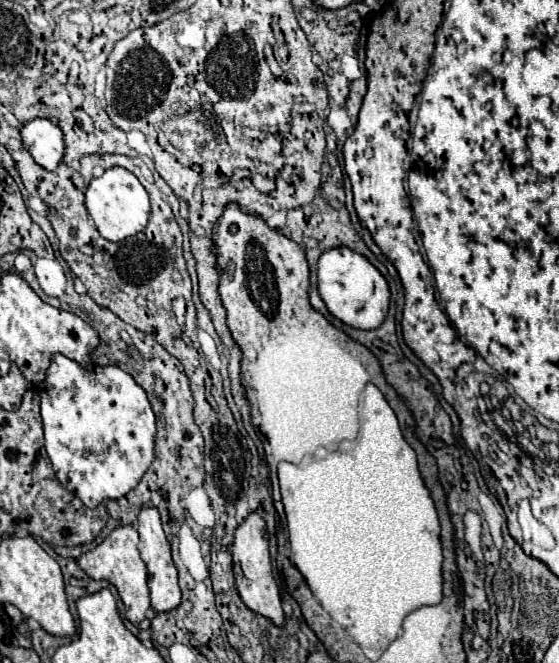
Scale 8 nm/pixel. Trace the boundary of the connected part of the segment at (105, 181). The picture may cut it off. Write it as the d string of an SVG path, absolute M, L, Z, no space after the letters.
M111 167L101 177L93 179L85 191L85 205L97 231L107 241L123 241L143 231L149 221L149 195L139 179L123 167Z

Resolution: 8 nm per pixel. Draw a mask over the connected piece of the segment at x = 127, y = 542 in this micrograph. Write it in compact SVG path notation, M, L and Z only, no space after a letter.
M127 525L127 527L117 527L103 543L99 543L93 551L83 553L77 563L79 567L91 577L91 579L105 579L109 583L113 583L119 591L119 597L123 599L125 605L125 617L131 623L141 623L151 607L149 603L149 587L147 587L147 569L143 559L139 557L137 551L137 543L139 543L139 535L137 531Z

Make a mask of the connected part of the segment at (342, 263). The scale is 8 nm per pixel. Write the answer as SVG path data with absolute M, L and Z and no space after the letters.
M335 247L319 257L317 291L333 317L357 329L377 329L387 315L391 297L389 285L379 269L371 265L365 255L349 247Z

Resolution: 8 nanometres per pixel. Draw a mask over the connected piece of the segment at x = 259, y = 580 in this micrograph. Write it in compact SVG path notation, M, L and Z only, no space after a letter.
M251 513L237 527L235 541L233 541L233 573L235 573L237 591L243 603L251 611L267 617L277 627L283 627L285 615L281 607L281 595L279 595L279 589L277 589L277 583L271 571L273 569L271 569L271 559L269 559L269 541L267 541L267 531L265 531L265 521L257 513Z

